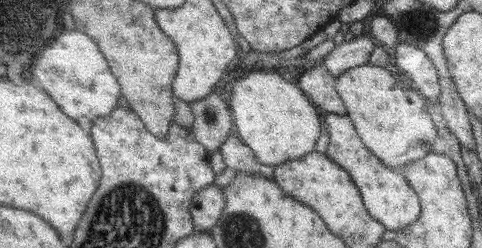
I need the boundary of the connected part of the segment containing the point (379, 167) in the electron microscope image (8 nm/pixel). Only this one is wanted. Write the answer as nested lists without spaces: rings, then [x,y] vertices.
[[[330,113],[323,123],[329,133],[329,146],[325,155],[338,163],[357,185],[369,215],[389,231],[403,231],[415,223],[421,211],[417,192],[408,184],[402,174],[393,173],[376,155],[373,155],[355,133],[353,122],[346,115]]]

